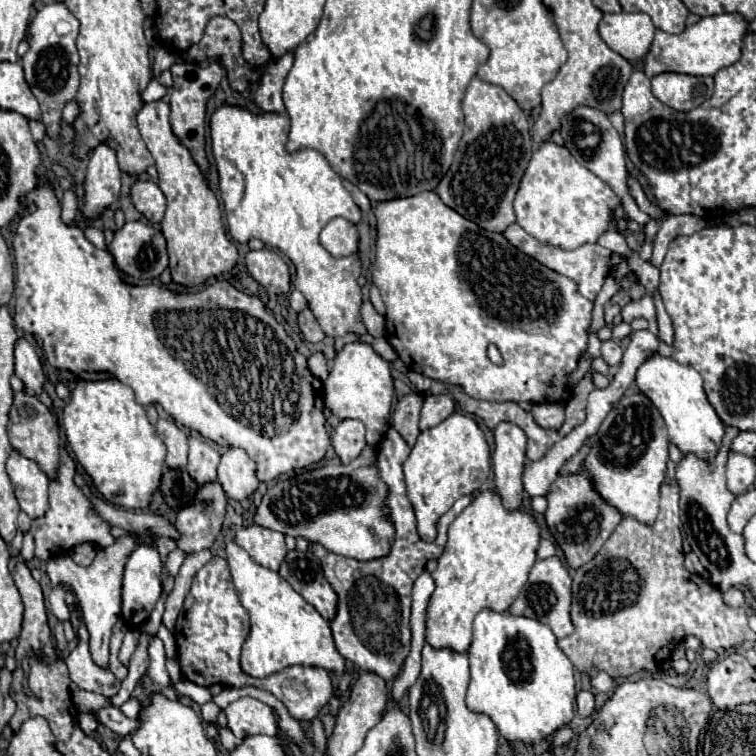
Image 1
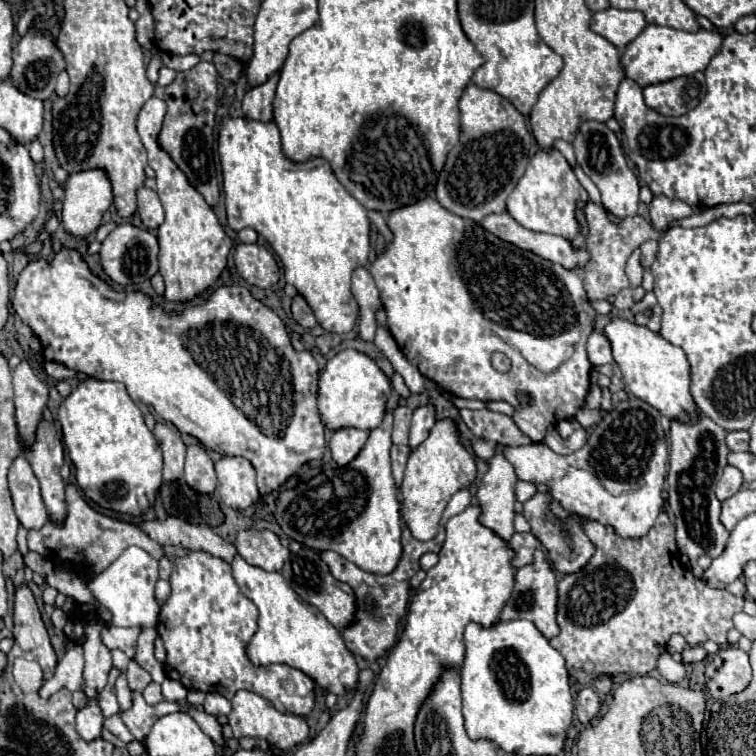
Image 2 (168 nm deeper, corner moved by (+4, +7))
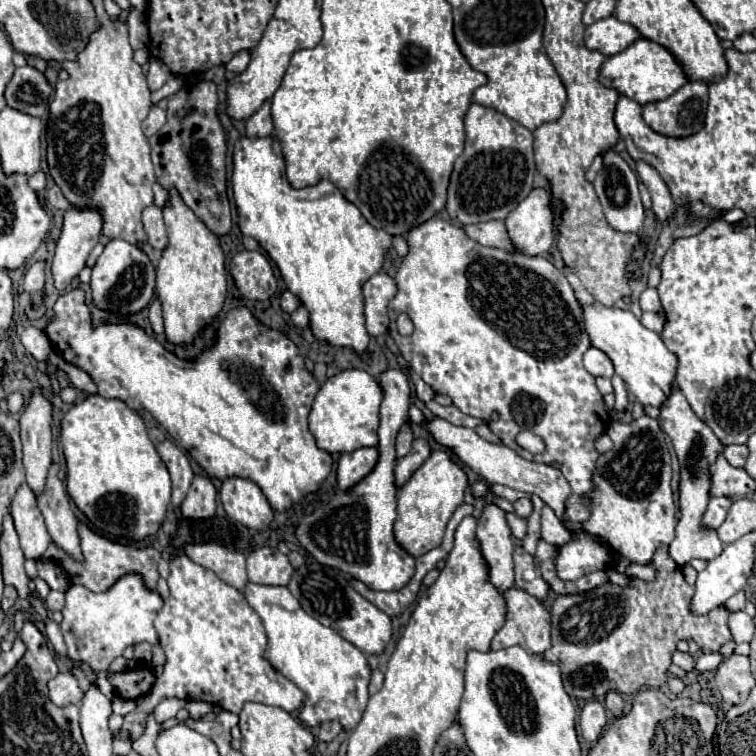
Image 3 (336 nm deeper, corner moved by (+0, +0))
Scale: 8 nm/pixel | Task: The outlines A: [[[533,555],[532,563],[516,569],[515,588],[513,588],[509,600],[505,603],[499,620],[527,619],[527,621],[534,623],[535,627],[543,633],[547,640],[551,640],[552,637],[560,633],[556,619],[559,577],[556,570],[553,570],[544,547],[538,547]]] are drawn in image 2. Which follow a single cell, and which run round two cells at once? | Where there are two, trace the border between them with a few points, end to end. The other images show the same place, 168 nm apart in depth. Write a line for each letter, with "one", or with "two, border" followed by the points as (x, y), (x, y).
A: one

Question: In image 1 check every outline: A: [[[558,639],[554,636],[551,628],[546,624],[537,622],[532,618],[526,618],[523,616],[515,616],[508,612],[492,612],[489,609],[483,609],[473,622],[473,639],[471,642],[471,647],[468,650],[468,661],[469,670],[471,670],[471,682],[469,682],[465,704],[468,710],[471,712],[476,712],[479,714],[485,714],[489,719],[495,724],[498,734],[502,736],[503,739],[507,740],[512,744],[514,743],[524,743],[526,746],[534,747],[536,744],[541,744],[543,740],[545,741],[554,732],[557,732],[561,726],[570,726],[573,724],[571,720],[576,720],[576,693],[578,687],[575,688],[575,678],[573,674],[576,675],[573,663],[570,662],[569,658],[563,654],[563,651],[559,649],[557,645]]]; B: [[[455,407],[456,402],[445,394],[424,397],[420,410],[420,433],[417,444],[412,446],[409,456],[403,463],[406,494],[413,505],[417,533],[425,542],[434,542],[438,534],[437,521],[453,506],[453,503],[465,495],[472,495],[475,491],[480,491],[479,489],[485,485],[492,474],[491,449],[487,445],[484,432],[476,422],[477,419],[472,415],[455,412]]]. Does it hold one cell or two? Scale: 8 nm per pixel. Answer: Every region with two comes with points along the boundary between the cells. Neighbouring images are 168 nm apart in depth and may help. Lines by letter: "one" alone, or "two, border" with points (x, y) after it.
A: one
B: two, border (454, 412), (433, 427), (420, 432)

